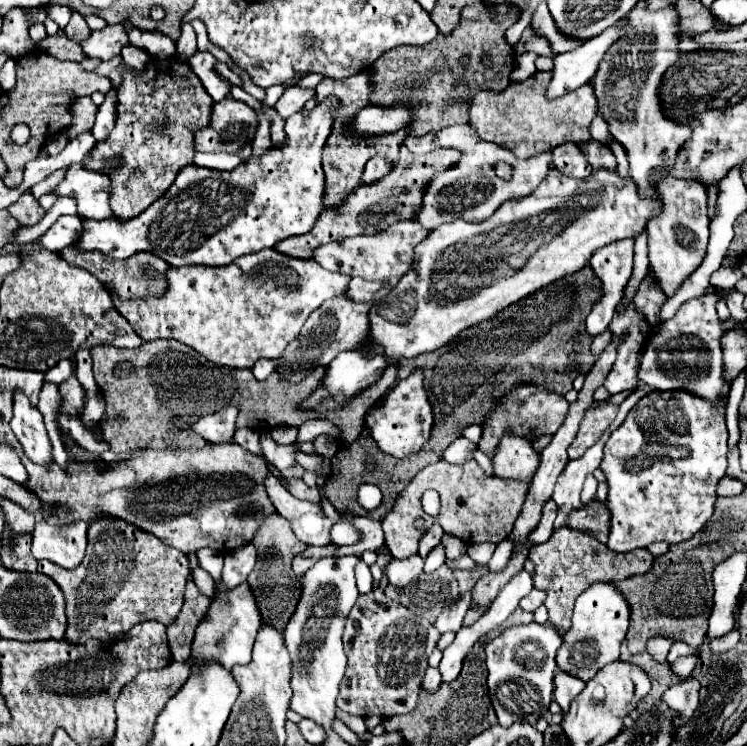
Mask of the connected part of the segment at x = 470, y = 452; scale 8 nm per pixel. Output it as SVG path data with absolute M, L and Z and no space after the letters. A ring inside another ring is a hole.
M459 437L445 449L443 459L449 461L449 463L455 463L455 465L463 465L463 463L473 459L475 449L477 449L477 445L473 441L469 441L465 437Z

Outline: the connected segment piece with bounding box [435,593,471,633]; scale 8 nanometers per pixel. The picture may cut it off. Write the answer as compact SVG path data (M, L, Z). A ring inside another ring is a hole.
M465 593L463 597L459 597L453 605L445 607L443 613L437 617L435 621L435 627L439 633L447 633L447 631L453 631L457 633L463 625L463 617L469 609L469 603L471 603L471 593Z

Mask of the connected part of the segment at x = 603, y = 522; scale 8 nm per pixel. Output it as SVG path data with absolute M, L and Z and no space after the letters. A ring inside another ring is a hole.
M591 501L589 505L571 511L569 515L569 527L579 529L583 533L593 535L601 543L607 543L607 531L609 531L609 517L611 513L607 507L599 501Z

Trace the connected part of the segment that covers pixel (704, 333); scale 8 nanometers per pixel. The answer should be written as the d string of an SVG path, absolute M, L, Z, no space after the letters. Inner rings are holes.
M717 293L691 299L679 307L675 317L659 325L655 335L651 335L651 343L645 347L639 367L639 379L645 385L659 391L691 391L693 395L707 399L715 411L721 411L727 405L731 383L727 383L727 377L723 375L723 347L719 345L719 339L725 335L725 331L715 311L715 303L719 299L721 297ZM665 353L675 359L663 361L665 365L657 365L657 357Z

